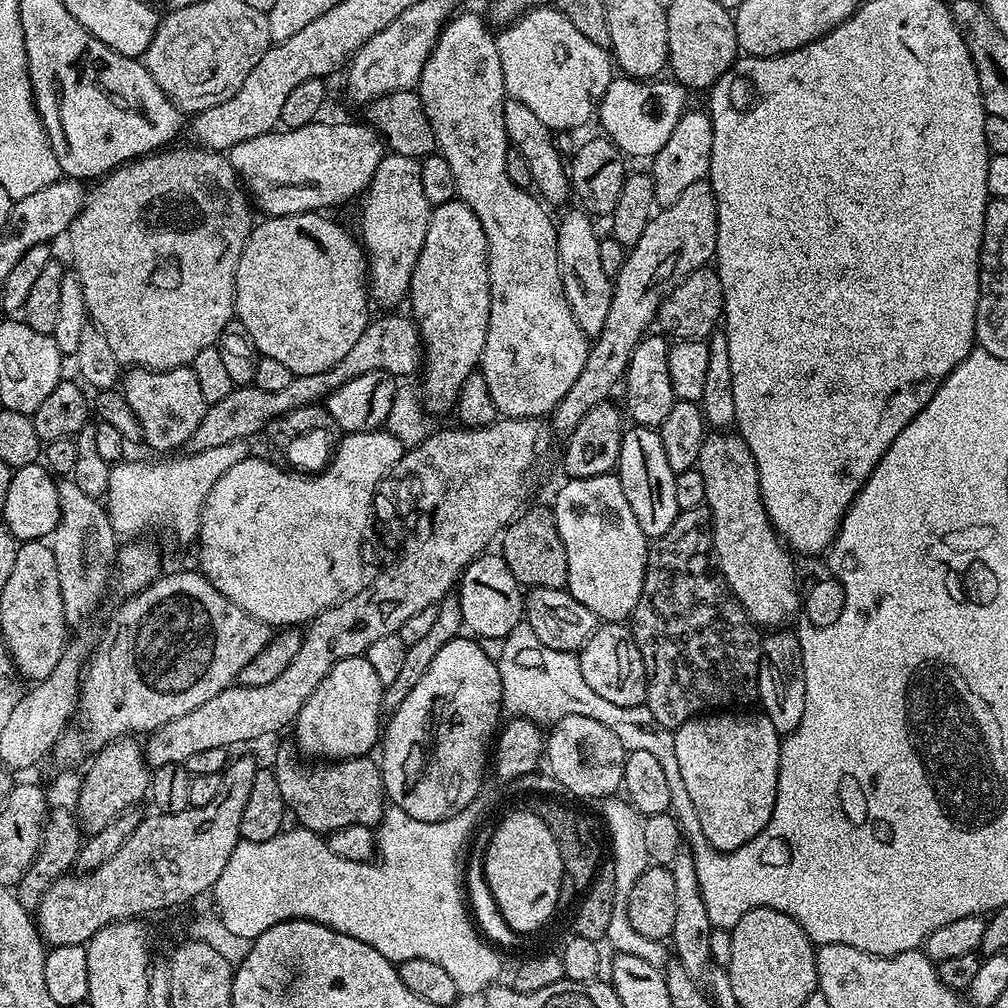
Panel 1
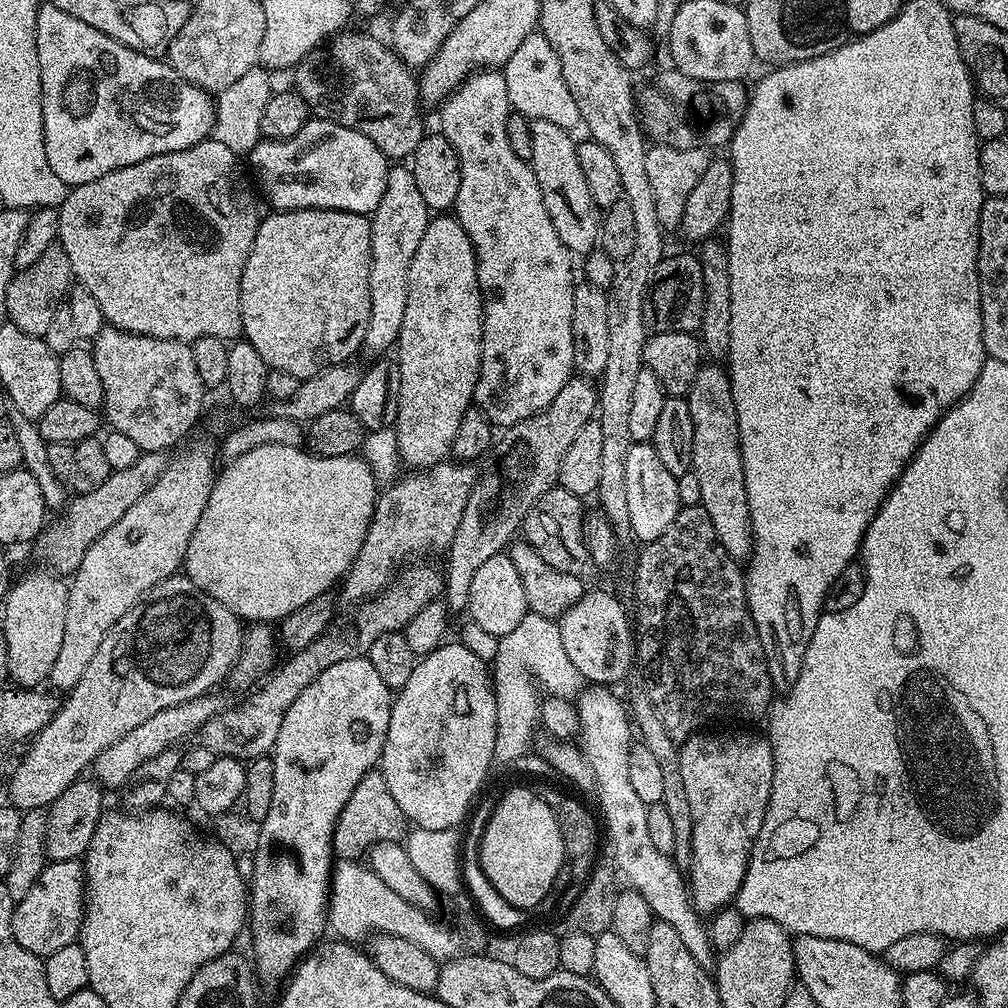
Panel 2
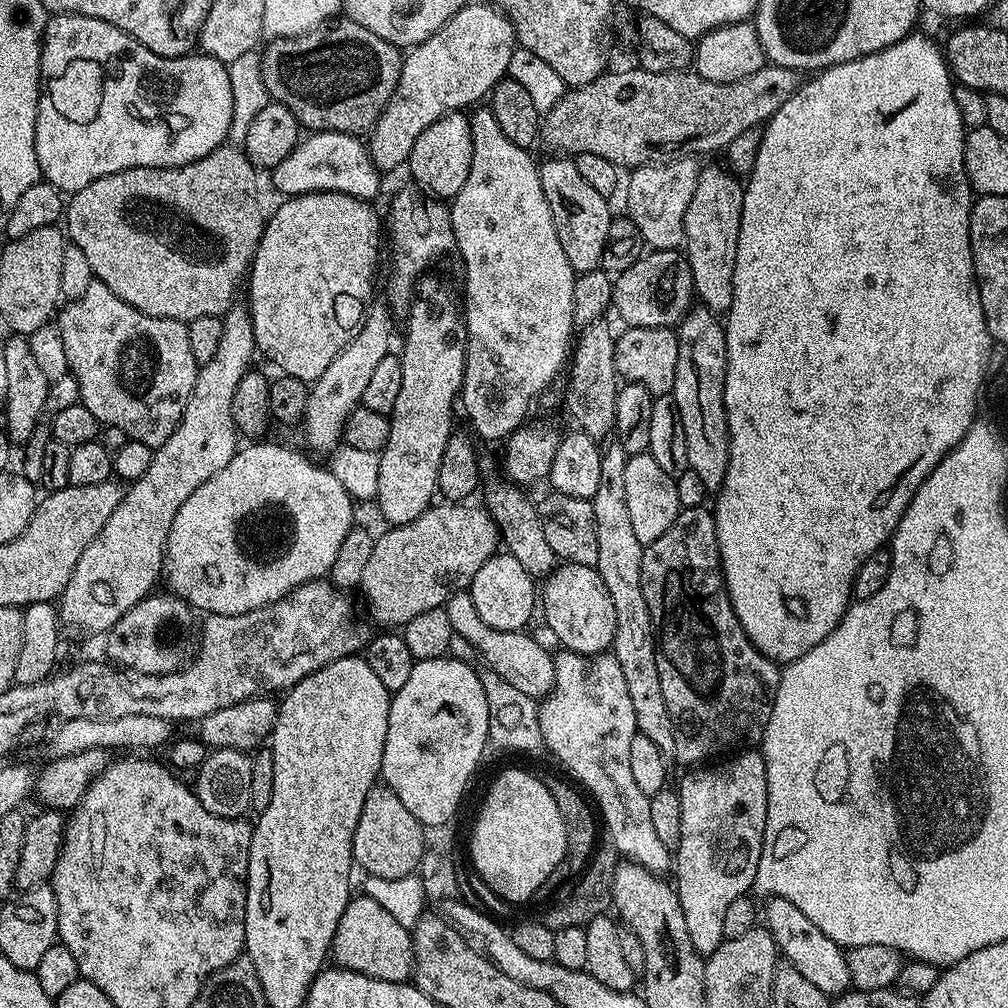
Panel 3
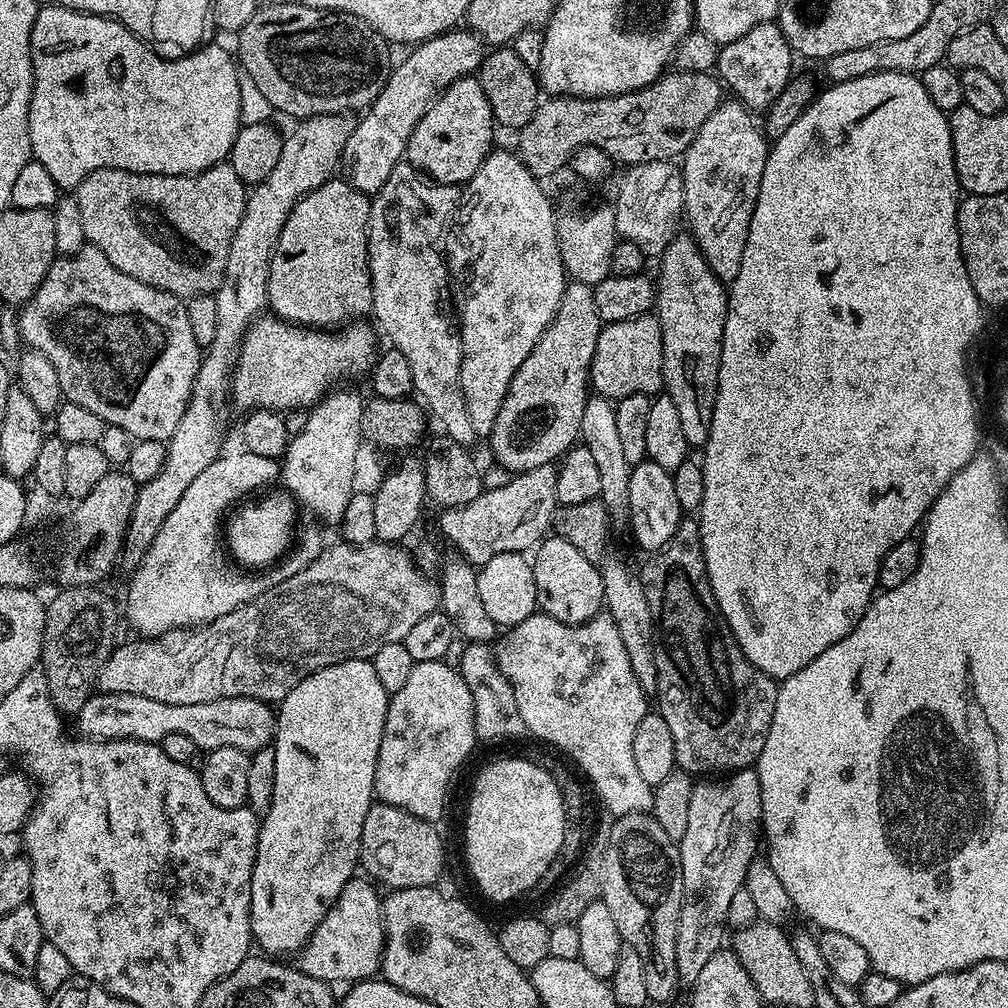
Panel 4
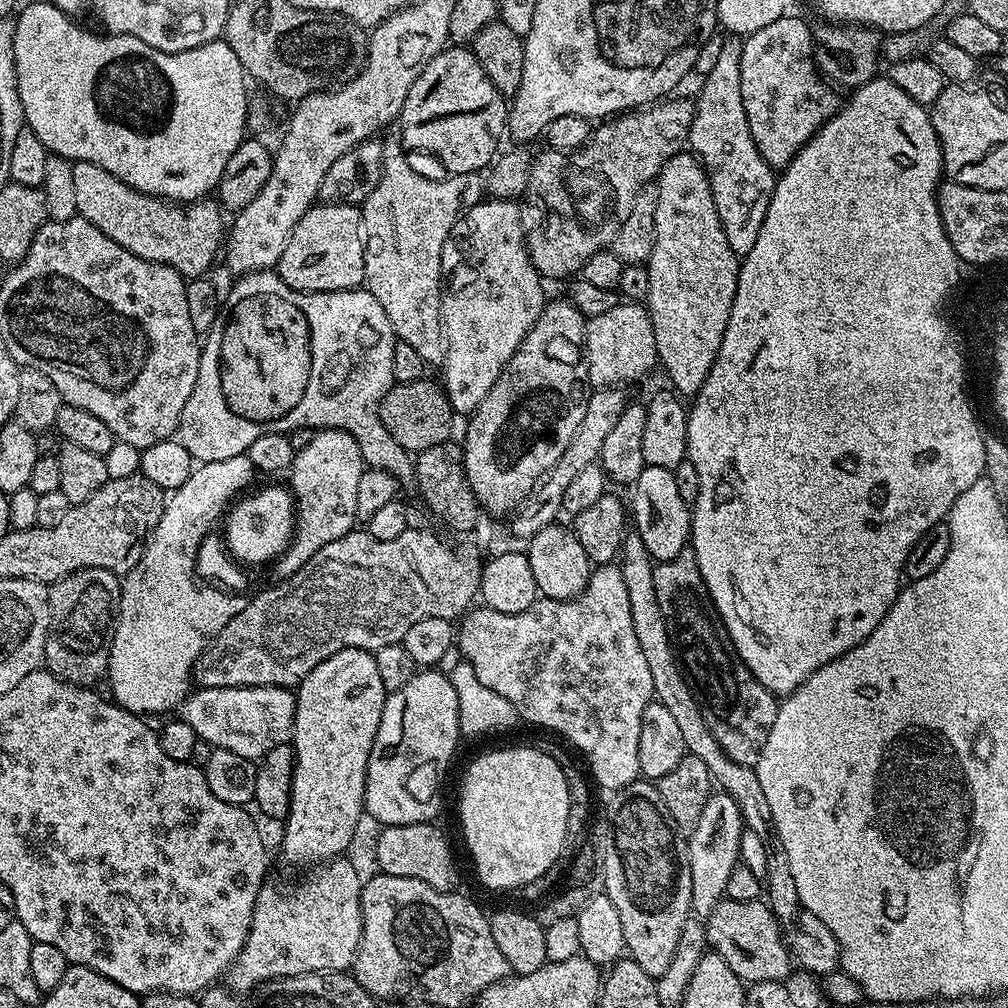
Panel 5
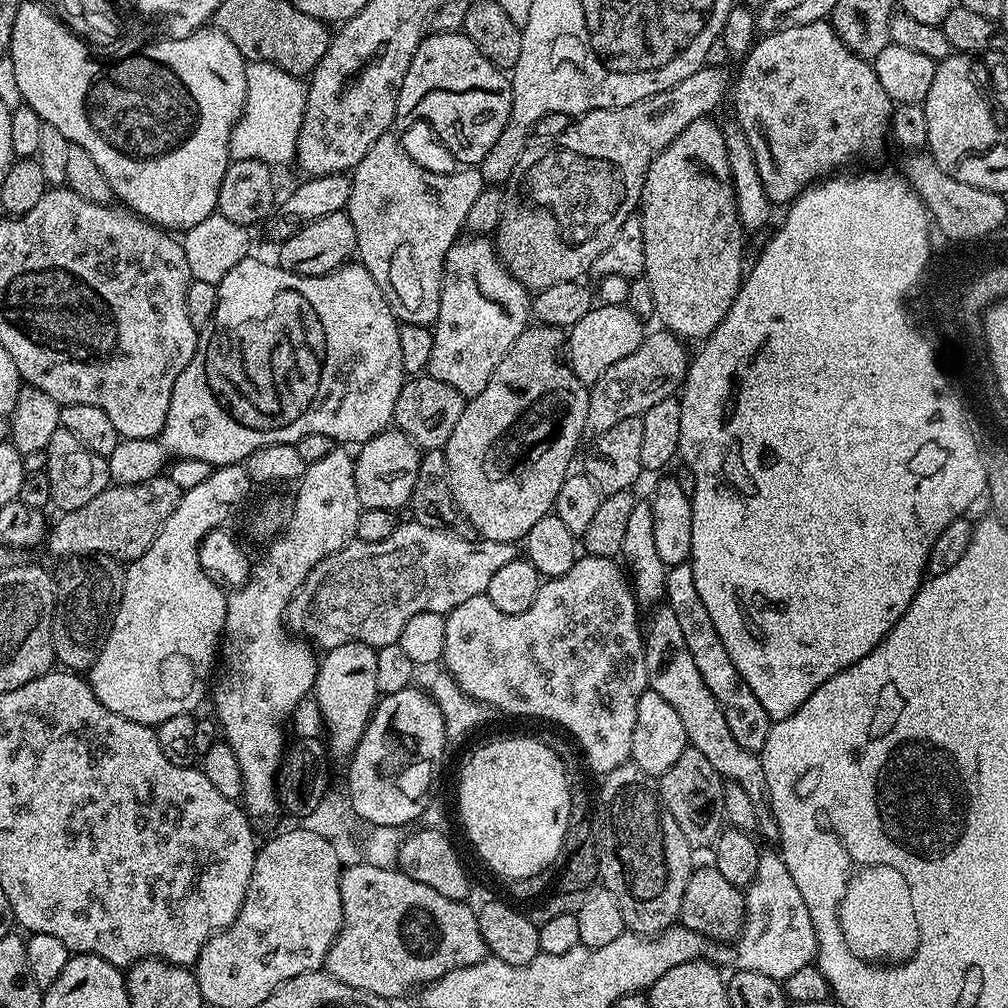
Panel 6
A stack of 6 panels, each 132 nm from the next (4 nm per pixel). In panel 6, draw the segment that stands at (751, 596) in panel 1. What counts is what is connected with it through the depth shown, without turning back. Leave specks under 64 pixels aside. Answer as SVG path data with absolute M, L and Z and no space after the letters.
M701 118L690 122L670 146L666 146L660 153L652 159L652 164L648 168L648 173L644 176L644 189L640 195L640 206L638 215L642 222L642 234L646 242L646 262L644 263L643 279L650 282L650 290L654 290L654 306L656 307L656 316L661 320L663 327L675 336L679 336L685 342L703 342L708 339L716 327L726 318L734 298L740 292L742 283L742 273L745 271L744 264L744 236L746 230L740 224L738 210L736 209L736 192L732 188L732 175L730 174L730 162L728 161L728 151L726 150L726 132L722 127L712 121L712 118Z

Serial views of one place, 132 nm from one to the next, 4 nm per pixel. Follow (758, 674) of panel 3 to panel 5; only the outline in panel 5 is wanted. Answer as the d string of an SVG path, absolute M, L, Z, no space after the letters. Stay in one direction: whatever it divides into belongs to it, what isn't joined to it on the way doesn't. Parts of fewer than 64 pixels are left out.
M691 547L683 548L674 558L659 561L653 570L653 580L658 605L671 632L671 643L678 653L679 663L702 697L708 728L729 758L736 763L755 766L762 746L766 746L766 738L770 738L770 726L774 726L777 697L759 684L740 661L730 634L706 590L706 582L702 582Z

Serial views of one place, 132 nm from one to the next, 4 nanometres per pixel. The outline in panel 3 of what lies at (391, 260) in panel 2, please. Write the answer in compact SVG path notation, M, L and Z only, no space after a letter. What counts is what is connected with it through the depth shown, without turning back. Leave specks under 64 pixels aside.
M373 303L360 332L354 334L342 354L338 354L338 358L334 358L334 362L330 362L330 366L326 366L324 373L311 385L306 414L302 421L302 429L304 428L305 434L308 435L310 447L328 454L341 443L346 418L360 404L362 390L366 390L378 362L382 362L382 358L390 354L391 348L388 347L391 346L392 340L388 335L392 332L392 319L394 316L387 303Z

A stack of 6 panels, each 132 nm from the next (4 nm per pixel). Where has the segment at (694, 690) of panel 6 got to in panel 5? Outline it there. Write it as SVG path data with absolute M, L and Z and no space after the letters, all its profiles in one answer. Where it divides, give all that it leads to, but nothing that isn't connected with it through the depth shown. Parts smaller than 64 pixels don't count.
M634 530L629 531L621 541L618 566L623 574L623 581L626 582L627 594L630 595L634 634L637 635L638 646L641 647L642 654L645 655L651 677L654 680L653 695L657 703L666 706L677 721L677 725L681 729L685 751L691 756L702 758L703 762L706 763L707 769L710 770L717 787L727 793L728 796L734 798L739 806L741 819L744 821L745 827L758 834L758 838L765 845L768 853L766 854L766 874L762 880L766 885L766 903L768 907L771 908L777 920L781 922L787 922L787 920L795 921L800 908L798 886L794 886L794 874L790 874L788 859L784 849L780 847L779 841L776 839L772 821L763 805L764 795L762 794L761 783L751 765L736 763L725 754L708 728L707 717L689 681L681 670L677 653L671 644L671 632L668 630L665 616L658 605L657 594L654 591L654 562L646 550L641 536Z

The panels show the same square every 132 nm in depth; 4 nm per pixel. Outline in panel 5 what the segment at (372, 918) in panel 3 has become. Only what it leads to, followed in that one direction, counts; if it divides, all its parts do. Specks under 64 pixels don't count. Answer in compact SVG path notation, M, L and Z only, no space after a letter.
M348 858L325 860L309 872L312 873L297 884L265 882L260 888L258 902L254 906L254 918L250 922L250 934L236 960L226 971L226 984L231 991L248 994L269 980L281 980L283 976L351 969L356 959L358 942L362 938L362 875Z

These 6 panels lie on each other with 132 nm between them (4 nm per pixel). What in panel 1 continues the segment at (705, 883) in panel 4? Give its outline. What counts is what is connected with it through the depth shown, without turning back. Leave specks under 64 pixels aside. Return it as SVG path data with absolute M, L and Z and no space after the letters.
M716 710L711 714L693 716L692 719L687 720L681 728L675 729L674 750L678 757L678 766L682 773L684 789L686 790L686 794L690 794L690 802L694 802L694 810L698 814L700 829L704 837L708 839L708 845L712 848L716 848L719 852L735 852L737 848L746 846L746 842L750 842L754 839L766 826L766 822L770 822L770 814L774 810L776 791L778 790L781 743L782 737L779 732L774 730L774 722L770 722L770 718L765 716L763 711L760 710Z

